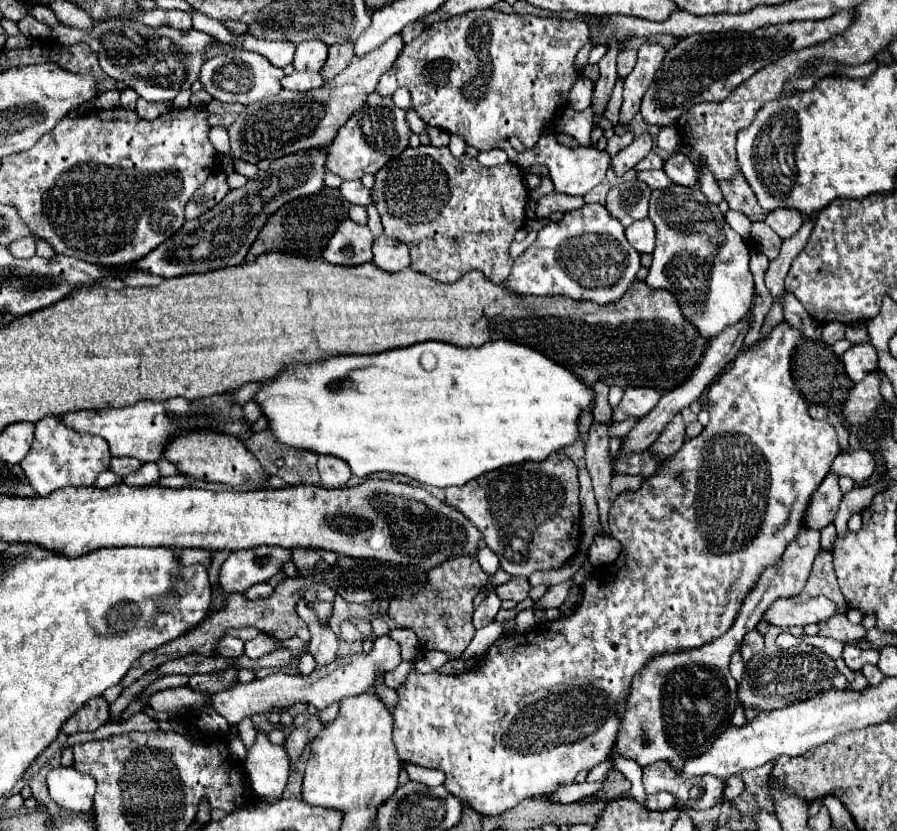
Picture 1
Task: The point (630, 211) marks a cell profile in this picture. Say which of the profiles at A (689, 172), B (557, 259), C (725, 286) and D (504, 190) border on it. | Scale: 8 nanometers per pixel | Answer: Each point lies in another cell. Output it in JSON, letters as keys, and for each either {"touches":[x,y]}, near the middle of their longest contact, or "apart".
{"A":"apart","B":{"touches":[614,216]},"C":{"touches":[649,202]},"D":"apart"}

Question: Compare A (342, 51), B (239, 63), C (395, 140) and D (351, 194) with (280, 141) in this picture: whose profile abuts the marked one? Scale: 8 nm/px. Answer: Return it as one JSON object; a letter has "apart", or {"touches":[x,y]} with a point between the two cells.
{"A":{"touches":[342,70]},"B":{"touches":[264,98]},"C":{"touches":[349,117]},"D":"apart"}

